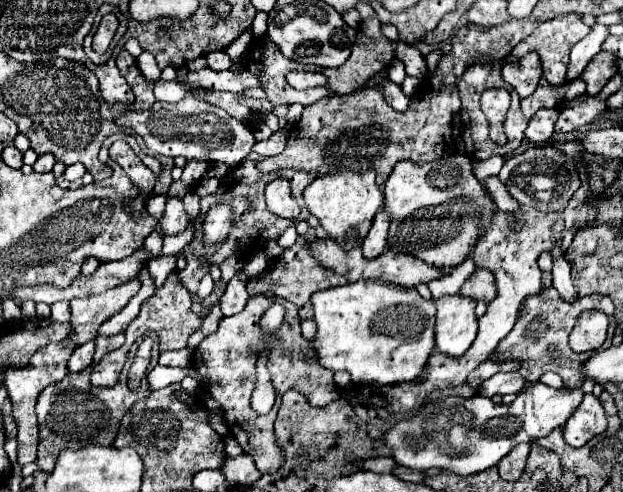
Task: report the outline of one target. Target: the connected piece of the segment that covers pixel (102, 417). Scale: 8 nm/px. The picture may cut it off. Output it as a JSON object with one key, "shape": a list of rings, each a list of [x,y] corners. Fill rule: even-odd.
{"shape":[[[121,332],[112,337],[99,336],[95,340],[95,353],[93,362],[87,370],[79,374],[69,374],[63,384],[55,382],[47,386],[37,400],[37,420],[39,420],[39,450],[37,450],[37,466],[41,472],[51,472],[57,456],[65,448],[85,448],[89,444],[99,444],[99,446],[111,446],[115,440],[115,422],[119,422],[125,412],[141,400],[140,390],[147,389],[147,383],[139,387],[137,391],[131,392],[127,388],[127,378],[125,374],[113,388],[97,388],[89,382],[89,372],[93,366],[99,363],[103,356],[121,347],[125,336]],[[69,382],[69,384],[67,384]]]}

